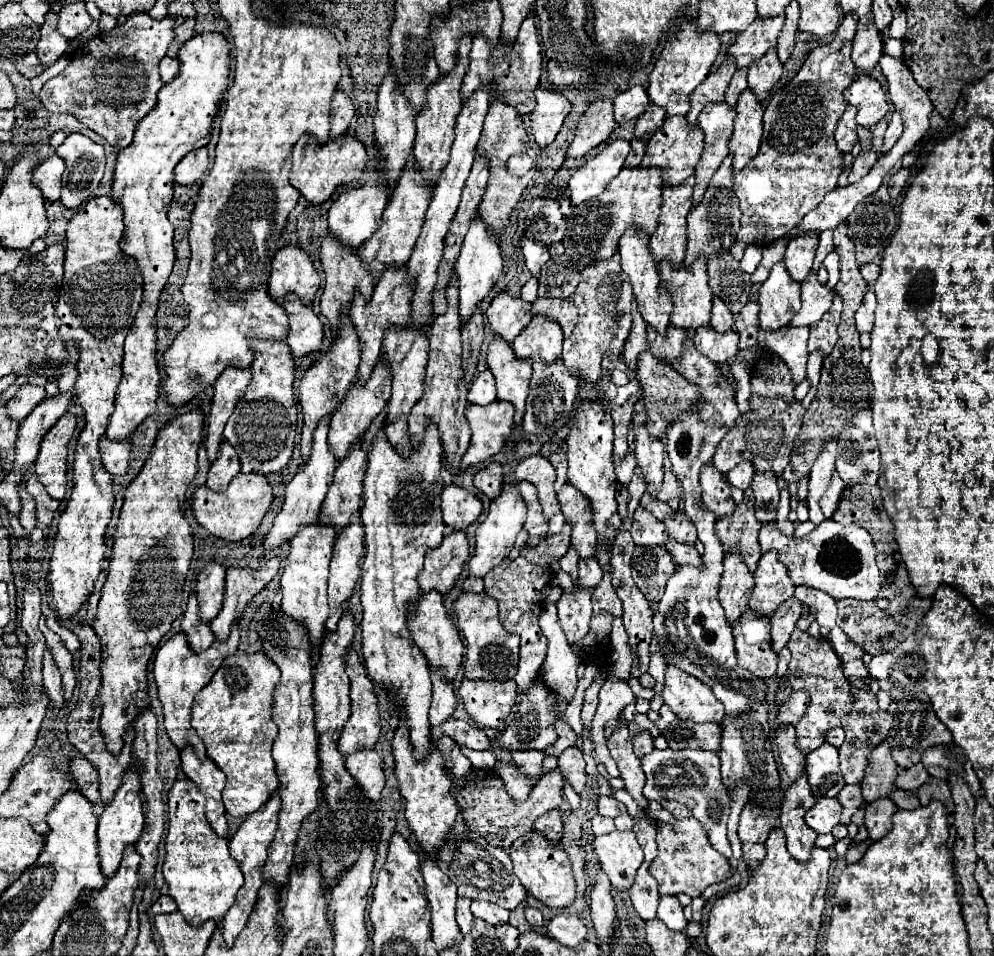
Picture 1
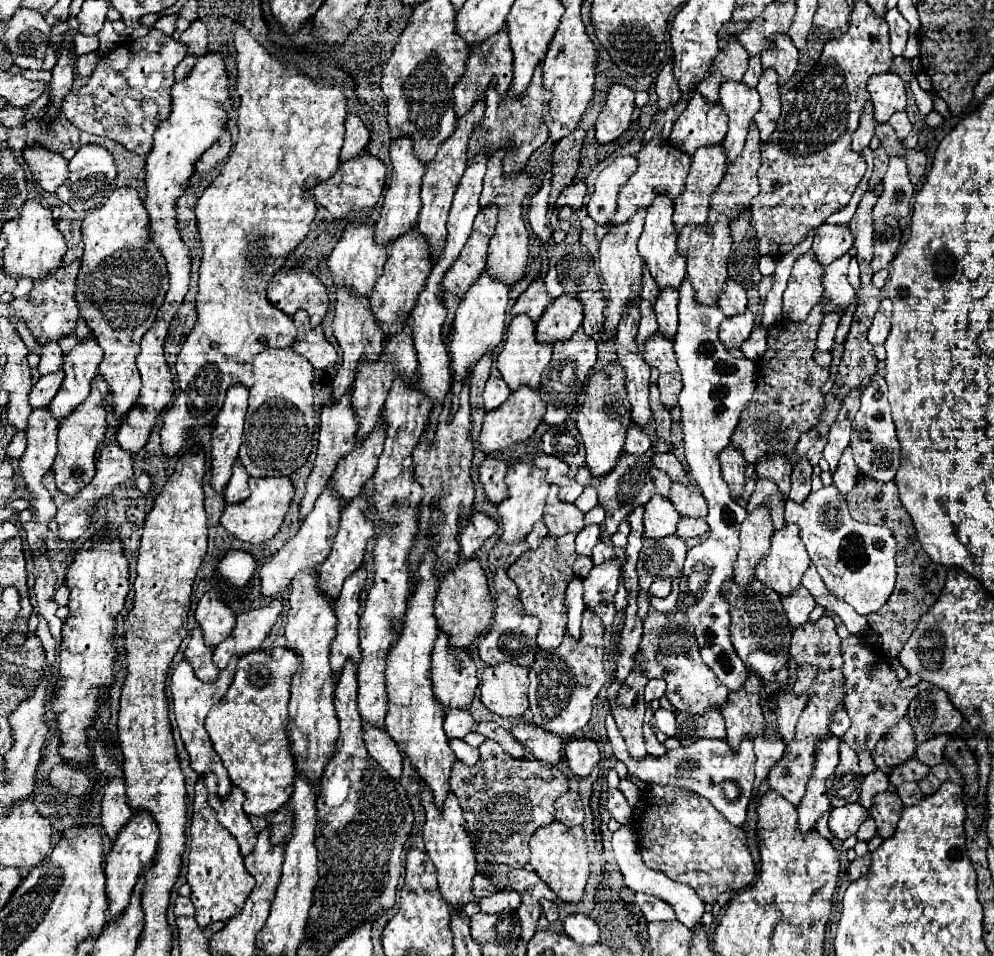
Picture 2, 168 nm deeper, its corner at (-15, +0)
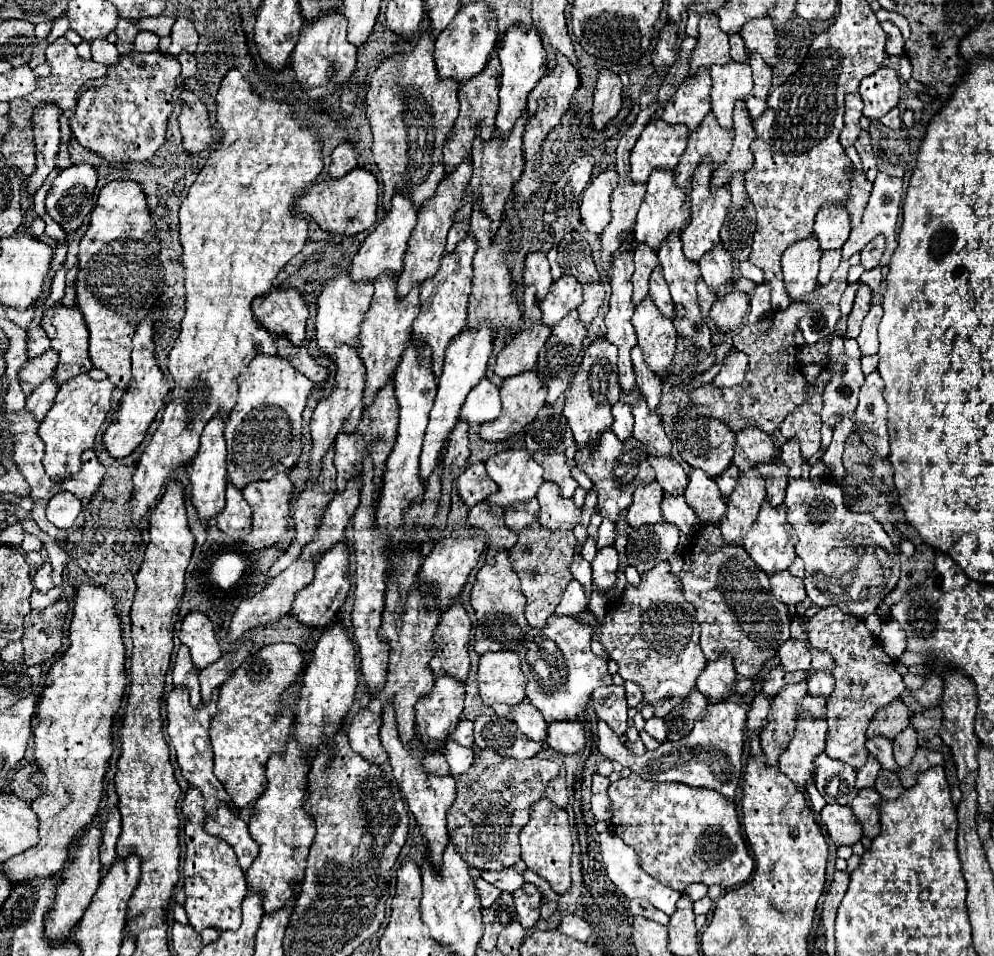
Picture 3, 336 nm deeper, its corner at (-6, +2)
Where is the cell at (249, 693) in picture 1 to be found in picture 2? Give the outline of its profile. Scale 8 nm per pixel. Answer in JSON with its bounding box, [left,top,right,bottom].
[205,649,299,815]

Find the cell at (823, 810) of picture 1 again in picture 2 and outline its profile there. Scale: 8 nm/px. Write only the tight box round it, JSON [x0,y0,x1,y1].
[829,803,869,839]

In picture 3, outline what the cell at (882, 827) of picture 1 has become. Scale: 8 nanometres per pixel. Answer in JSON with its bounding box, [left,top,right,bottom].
[850,787,882,839]

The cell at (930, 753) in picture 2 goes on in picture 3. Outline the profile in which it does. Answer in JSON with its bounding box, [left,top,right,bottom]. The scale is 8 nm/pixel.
[892,725,918,767]

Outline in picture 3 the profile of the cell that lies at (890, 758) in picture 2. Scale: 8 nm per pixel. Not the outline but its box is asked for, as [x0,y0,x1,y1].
[866,699,910,739]

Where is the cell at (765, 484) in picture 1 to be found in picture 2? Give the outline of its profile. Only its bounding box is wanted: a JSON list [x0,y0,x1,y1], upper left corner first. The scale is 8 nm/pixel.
[755,457,791,499]

